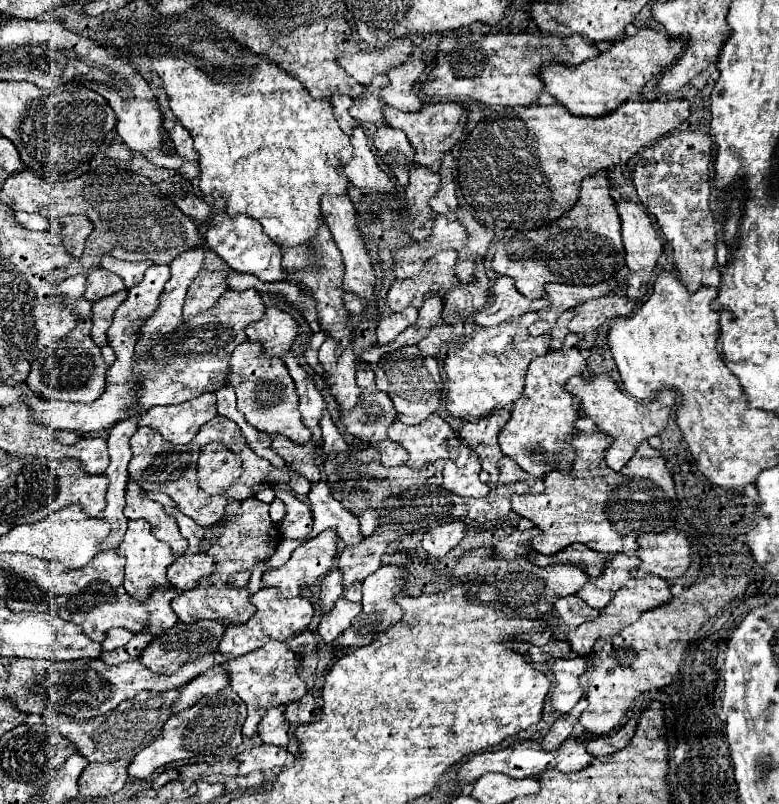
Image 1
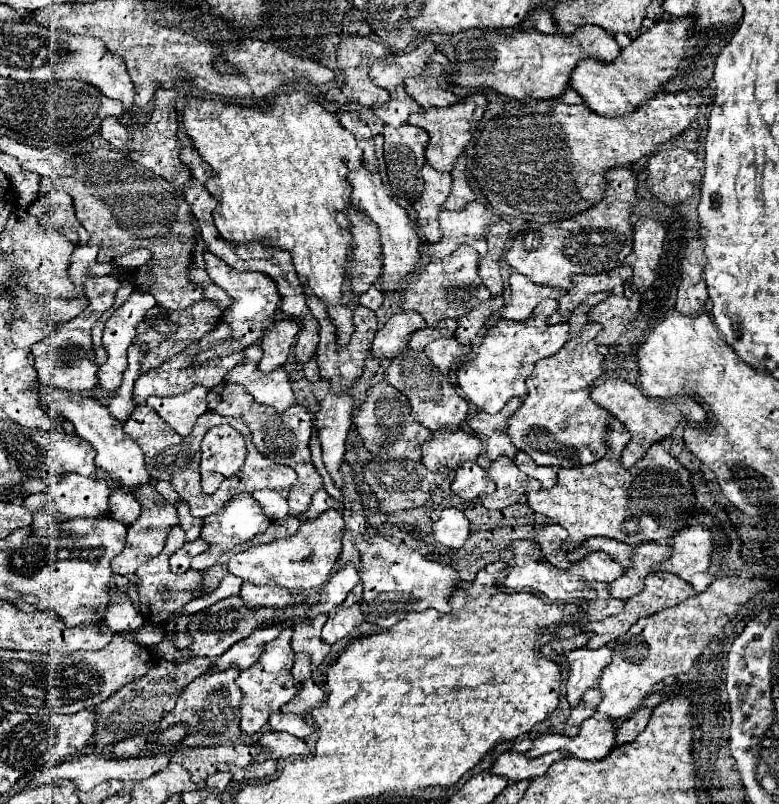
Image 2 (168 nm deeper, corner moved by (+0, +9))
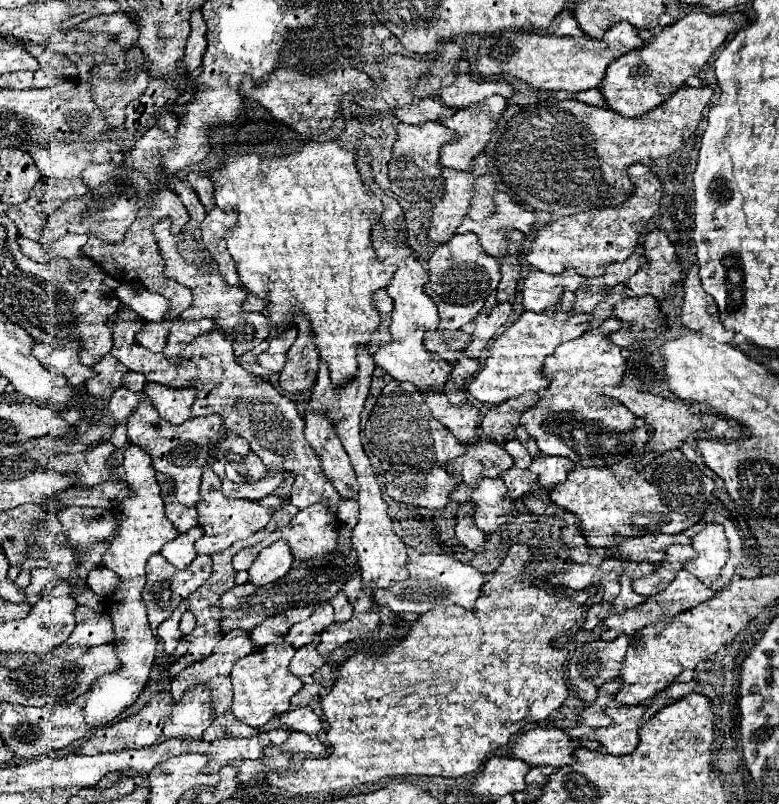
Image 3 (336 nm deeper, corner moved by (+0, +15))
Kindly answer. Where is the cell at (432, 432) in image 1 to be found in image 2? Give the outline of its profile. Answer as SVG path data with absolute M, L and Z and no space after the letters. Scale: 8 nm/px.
M437 430L431 432L431 440L419 444L423 450L423 464L433 472L439 466L457 468L465 460L477 460L483 452L483 444L477 436L463 430Z

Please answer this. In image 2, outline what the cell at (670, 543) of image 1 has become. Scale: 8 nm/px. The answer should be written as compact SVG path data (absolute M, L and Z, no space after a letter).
M687 526L675 532L671 556L661 564L663 572L671 572L689 580L697 572L705 572L713 550L713 538L705 526Z

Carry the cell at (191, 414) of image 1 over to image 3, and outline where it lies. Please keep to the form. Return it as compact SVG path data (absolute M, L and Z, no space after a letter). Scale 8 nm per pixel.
M147 382L143 392L151 398L159 416L165 418L167 422L183 424L187 418L191 418L191 404L197 396L194 388L175 390L175 388L155 384L155 382Z

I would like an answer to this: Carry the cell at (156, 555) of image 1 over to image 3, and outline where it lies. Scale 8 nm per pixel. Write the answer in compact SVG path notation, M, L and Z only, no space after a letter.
M153 554L147 560L147 584L143 588L143 602L147 606L147 618L149 618L151 630L155 630L163 620L167 620L173 614L173 610L189 594L193 594L211 576L212 572L212 558L210 555L197 555L188 568L177 570L161 554Z

